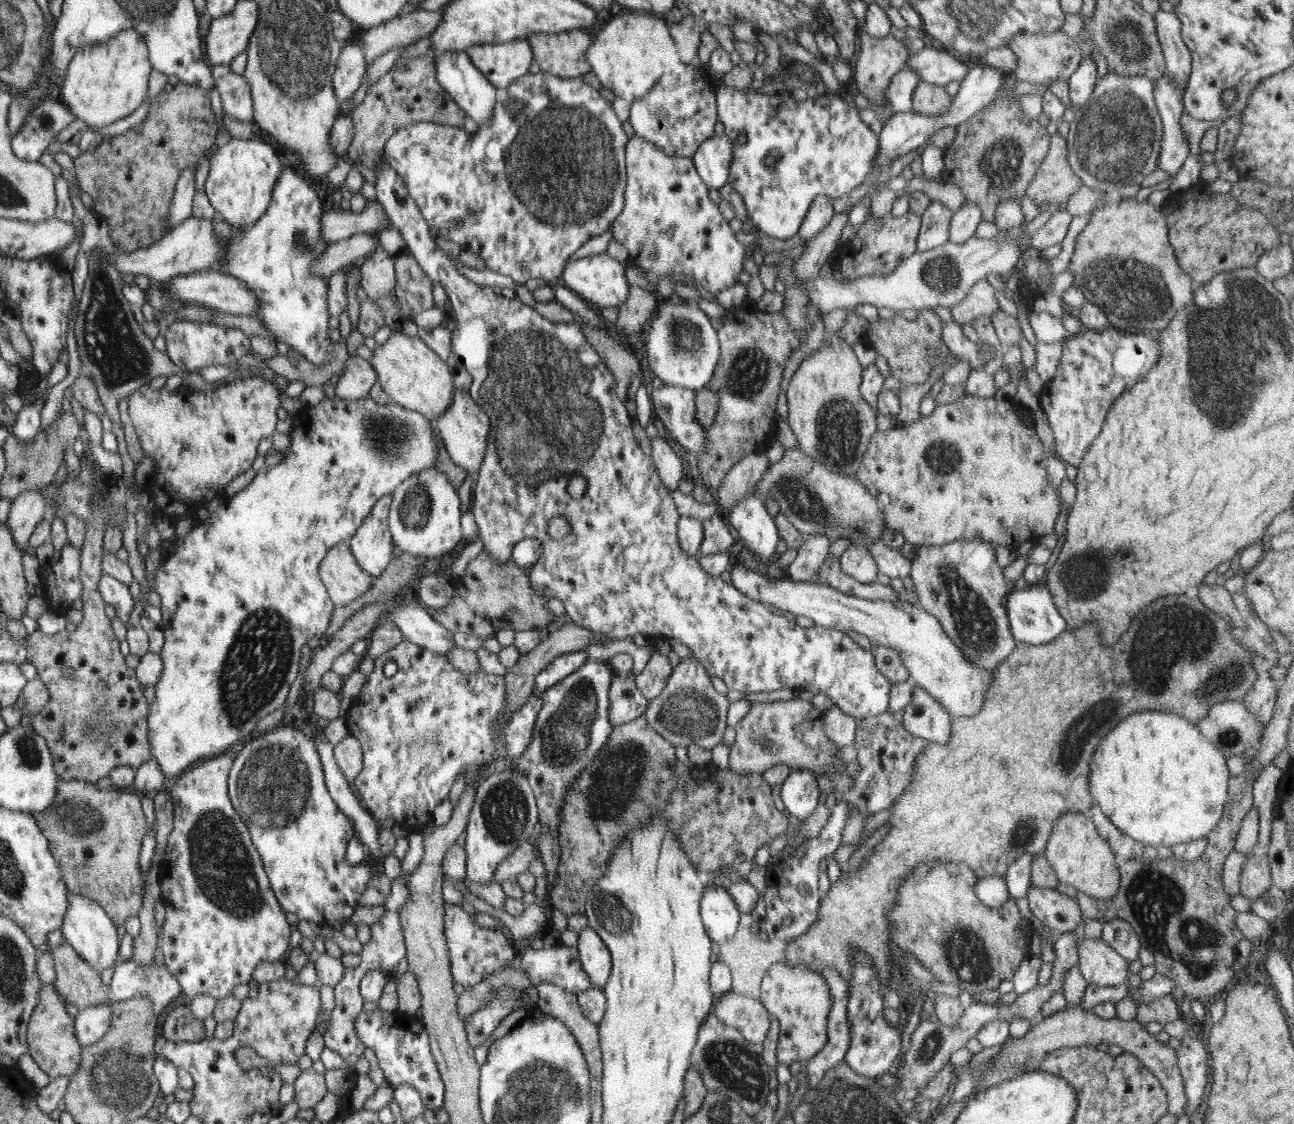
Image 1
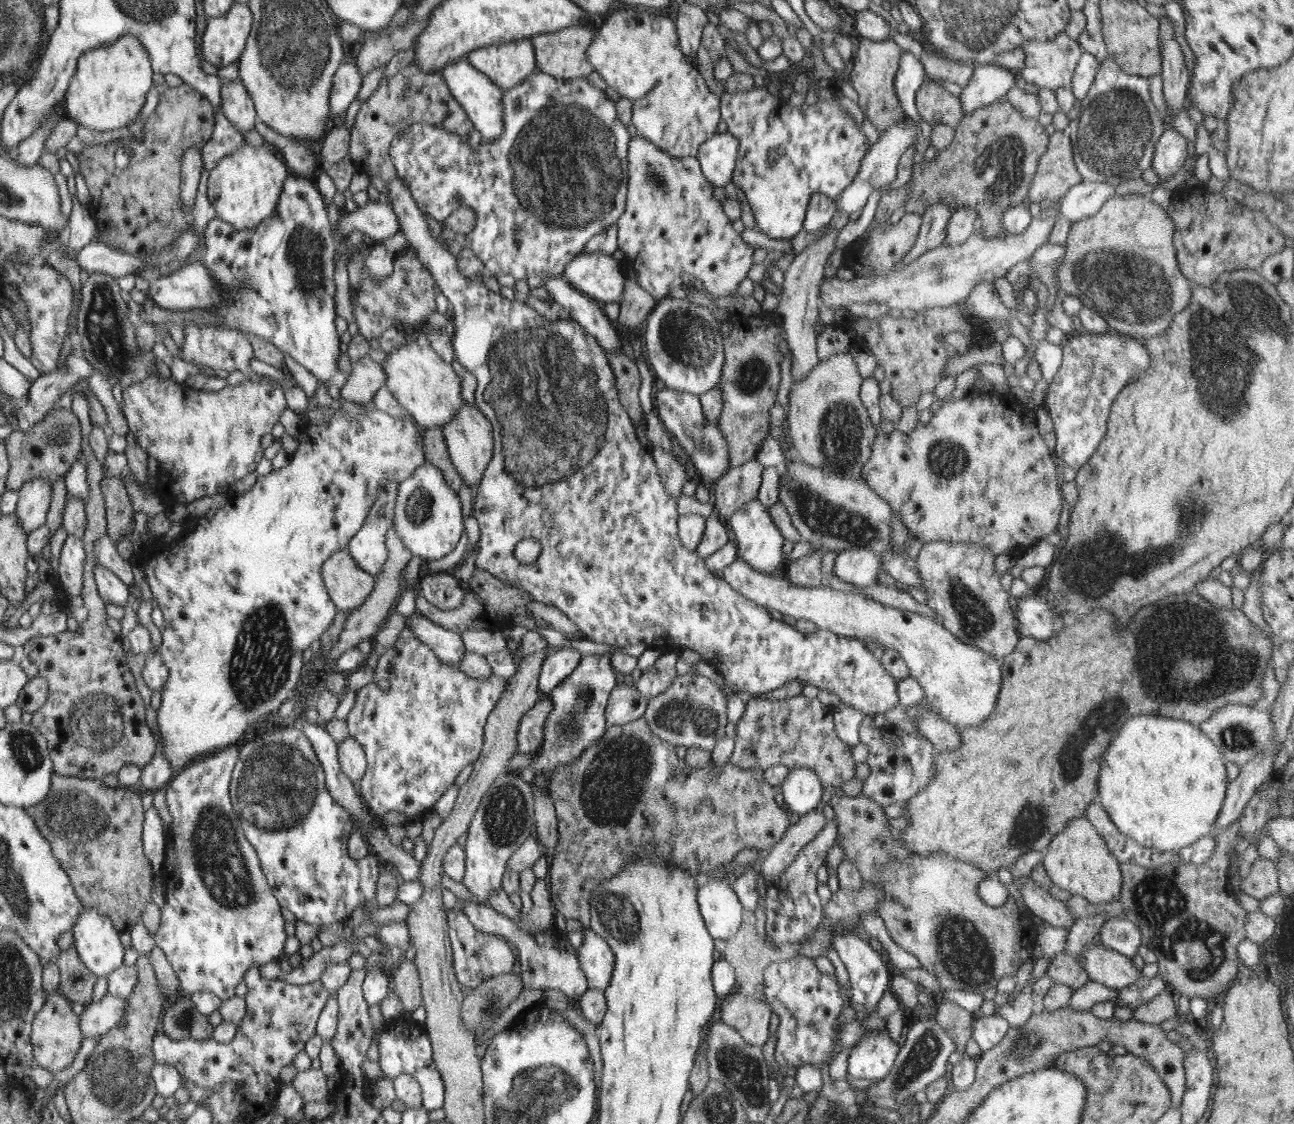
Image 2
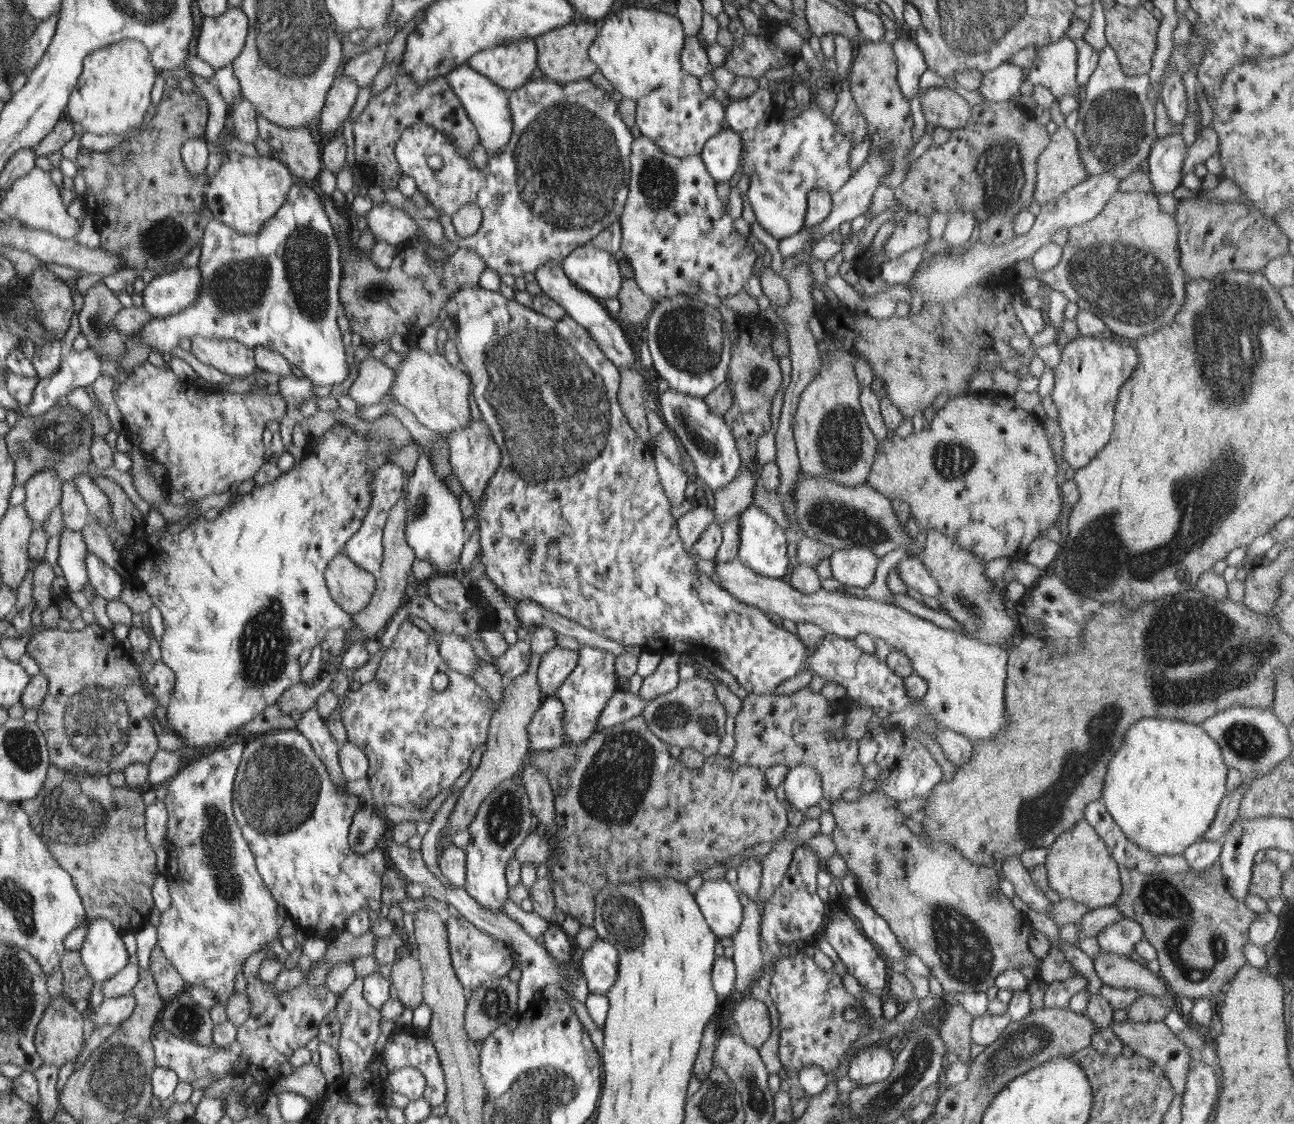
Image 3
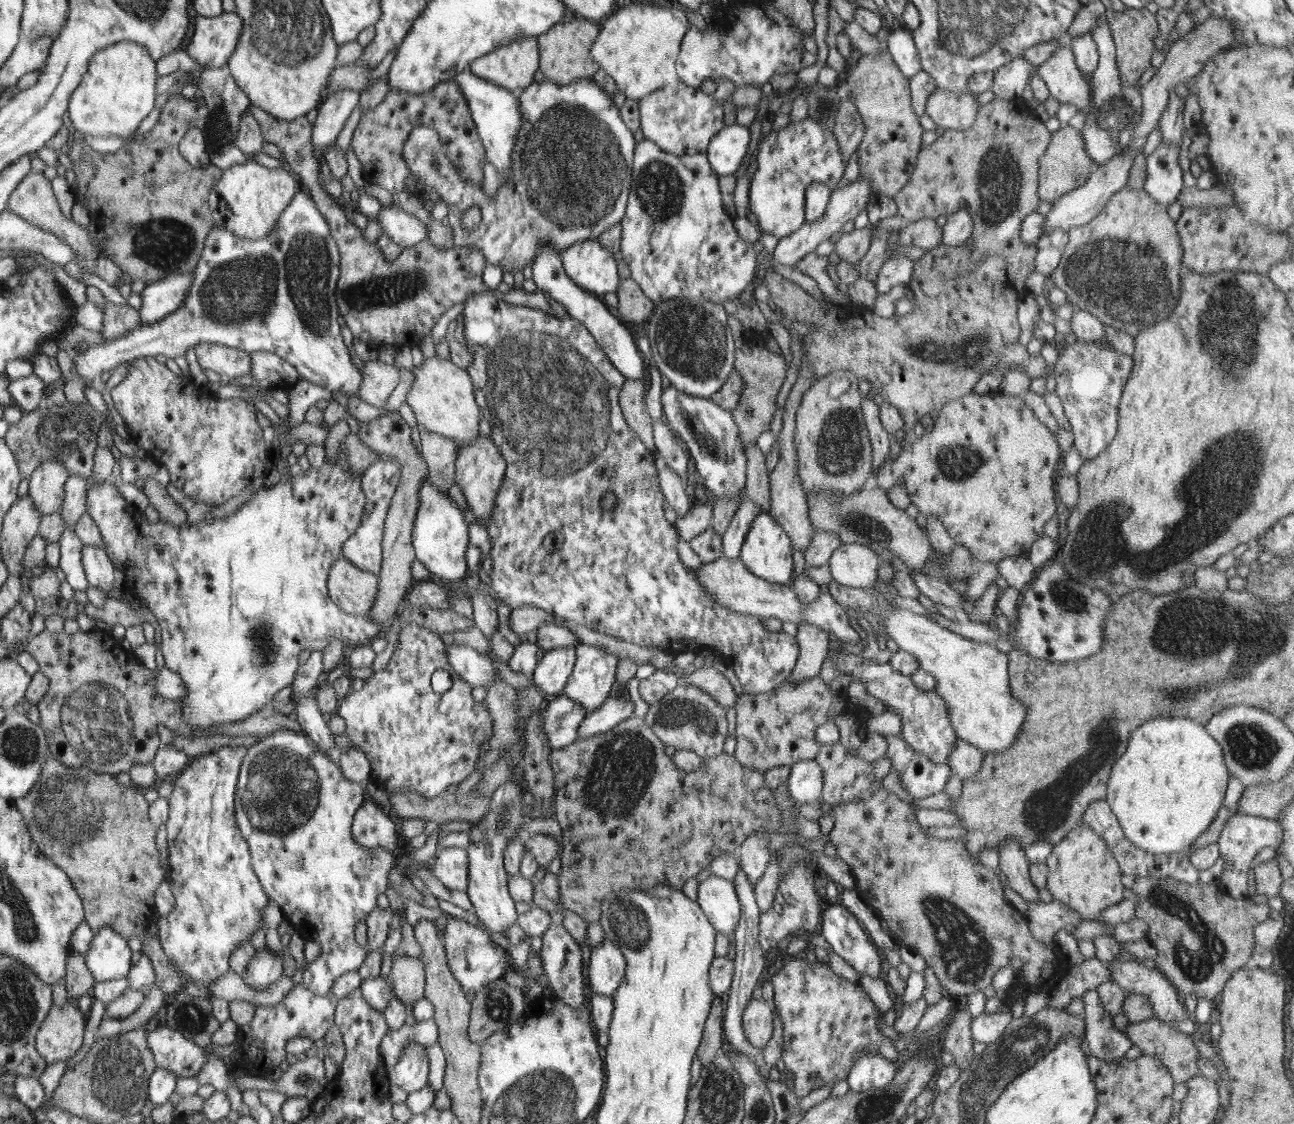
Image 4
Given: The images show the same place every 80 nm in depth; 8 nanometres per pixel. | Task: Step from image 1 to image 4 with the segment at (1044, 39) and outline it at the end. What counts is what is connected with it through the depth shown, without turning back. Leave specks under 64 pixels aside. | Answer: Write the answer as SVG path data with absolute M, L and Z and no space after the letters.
M1065 39L1065 44L1056 50L1044 64L1036 68L1036 74L1046 83L1049 96L1058 99L1060 104L1072 104L1077 111L1084 111L1088 108L1092 95L1090 76L1083 73L1075 63L1075 56L1068 39Z

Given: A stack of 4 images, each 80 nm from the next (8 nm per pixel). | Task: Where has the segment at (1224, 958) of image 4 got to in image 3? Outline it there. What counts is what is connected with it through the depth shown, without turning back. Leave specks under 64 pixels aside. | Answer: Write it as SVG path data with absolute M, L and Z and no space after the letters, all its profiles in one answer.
M1220 860L1200 871L1150 874L1119 867L1122 892L1116 906L1124 918L1138 921L1157 950L1159 975L1176 998L1218 1000L1234 975L1246 964L1243 952L1250 925L1259 916L1244 900L1234 898L1221 875Z

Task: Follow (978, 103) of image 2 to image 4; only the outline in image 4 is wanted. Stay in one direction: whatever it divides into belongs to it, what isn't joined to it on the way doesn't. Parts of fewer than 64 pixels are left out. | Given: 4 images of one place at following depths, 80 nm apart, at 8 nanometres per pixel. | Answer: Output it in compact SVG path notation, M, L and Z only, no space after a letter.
M1020 55L994 71L993 90L995 99L1013 100L1022 94L1036 67Z

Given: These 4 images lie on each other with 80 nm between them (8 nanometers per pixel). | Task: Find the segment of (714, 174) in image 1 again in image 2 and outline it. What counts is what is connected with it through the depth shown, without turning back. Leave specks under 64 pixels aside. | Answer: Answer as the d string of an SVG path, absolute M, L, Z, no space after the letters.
M728 131L717 133L700 146L696 158L713 187L722 188L732 182L738 148L739 141Z

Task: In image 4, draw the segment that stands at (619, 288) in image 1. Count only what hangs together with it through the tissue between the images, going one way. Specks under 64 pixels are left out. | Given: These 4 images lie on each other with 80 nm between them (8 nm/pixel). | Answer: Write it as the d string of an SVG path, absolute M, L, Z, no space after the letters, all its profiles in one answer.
M594 239L580 242L562 252L566 273L591 294L608 294L617 290L620 278L616 260Z

